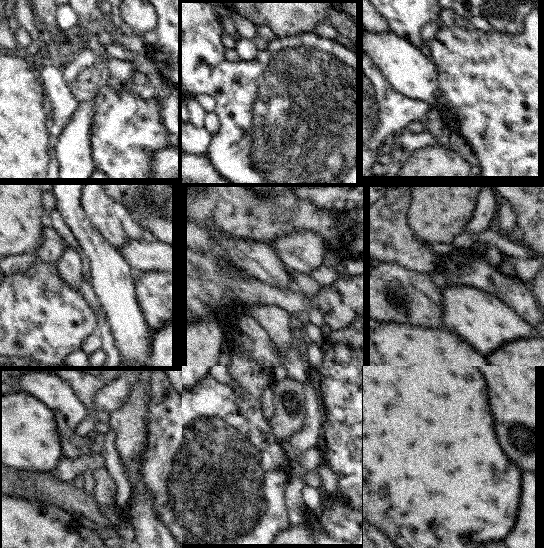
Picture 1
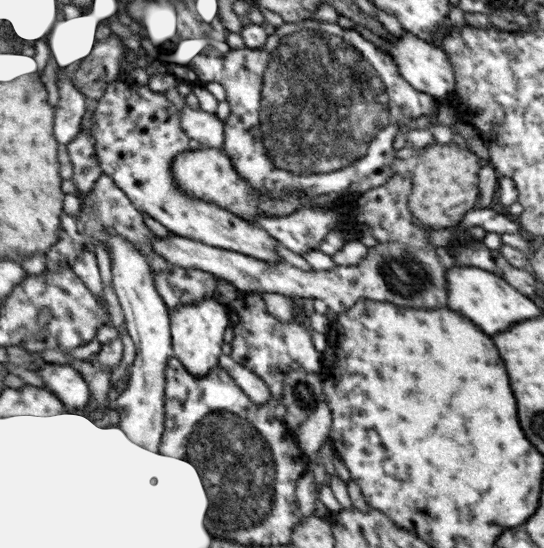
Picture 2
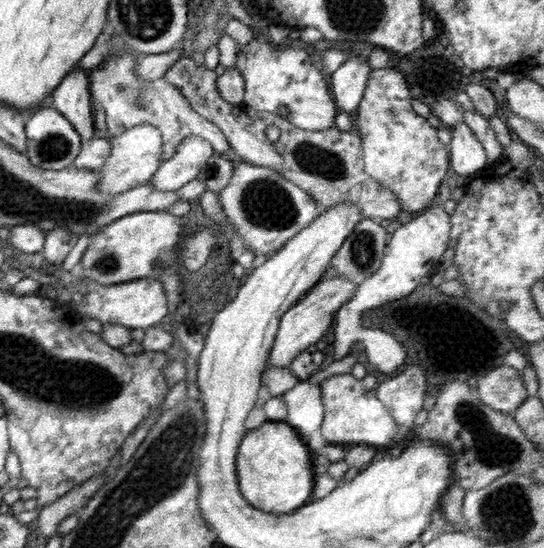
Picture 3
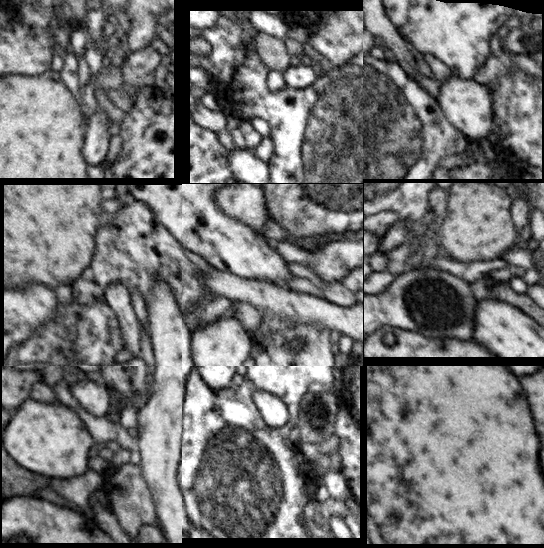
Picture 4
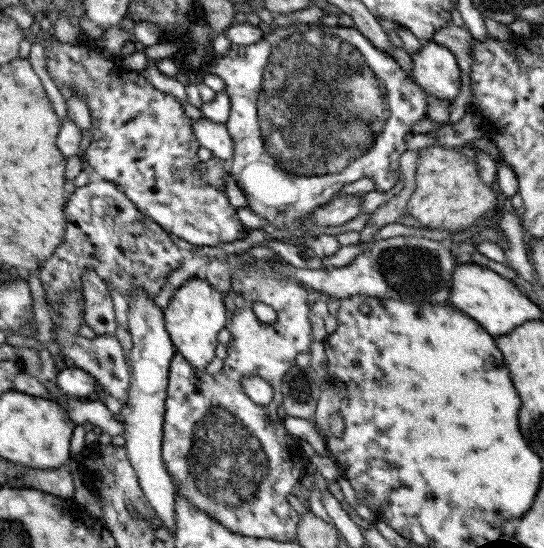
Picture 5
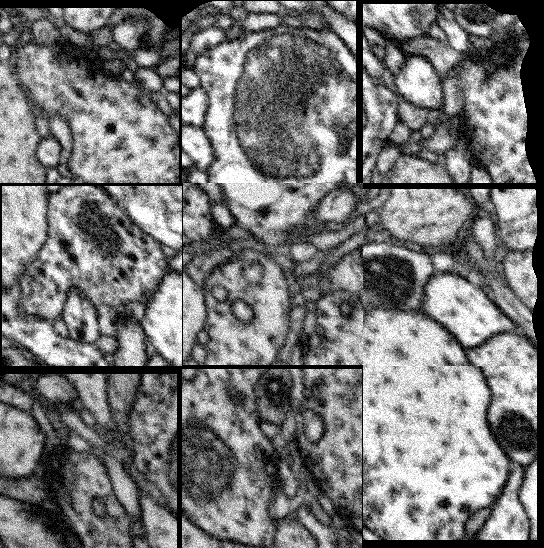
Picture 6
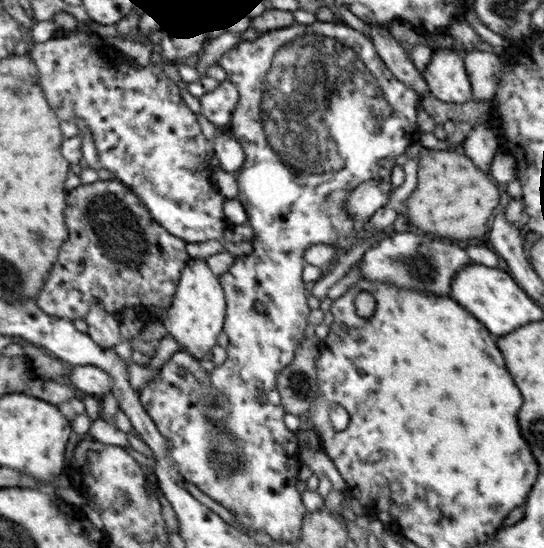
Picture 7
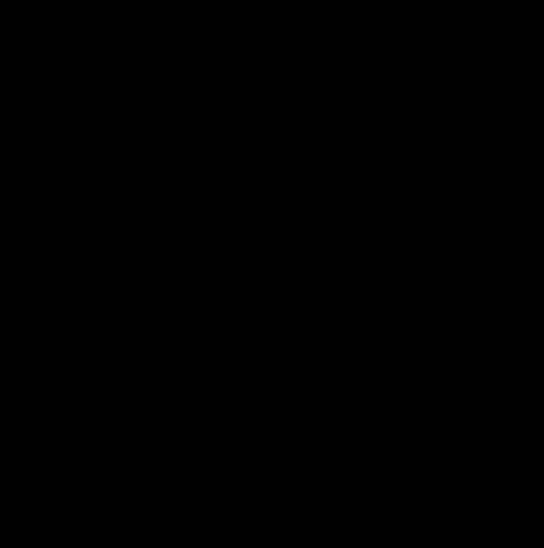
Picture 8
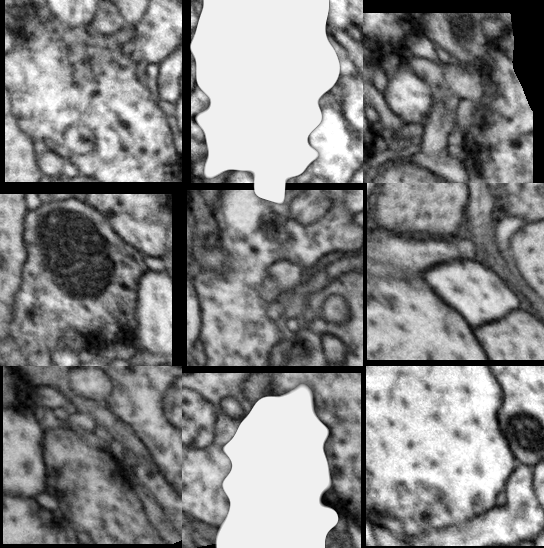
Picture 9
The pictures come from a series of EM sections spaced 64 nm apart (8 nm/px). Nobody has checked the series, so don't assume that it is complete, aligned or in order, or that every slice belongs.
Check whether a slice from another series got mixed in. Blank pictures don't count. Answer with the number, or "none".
3

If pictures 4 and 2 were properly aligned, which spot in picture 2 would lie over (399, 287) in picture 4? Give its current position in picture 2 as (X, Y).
(372, 258)

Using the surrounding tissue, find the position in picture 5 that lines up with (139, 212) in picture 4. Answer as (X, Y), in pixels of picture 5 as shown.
(104, 188)

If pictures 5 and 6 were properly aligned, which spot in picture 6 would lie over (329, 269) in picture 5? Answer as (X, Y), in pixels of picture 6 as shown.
(310, 271)

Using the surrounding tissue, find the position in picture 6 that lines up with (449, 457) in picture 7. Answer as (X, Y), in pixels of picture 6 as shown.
(418, 453)

